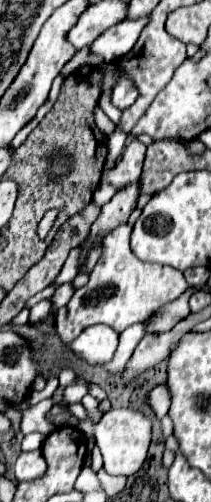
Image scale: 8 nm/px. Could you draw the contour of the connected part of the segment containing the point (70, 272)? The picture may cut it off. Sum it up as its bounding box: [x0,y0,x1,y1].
[53,246,80,286]

